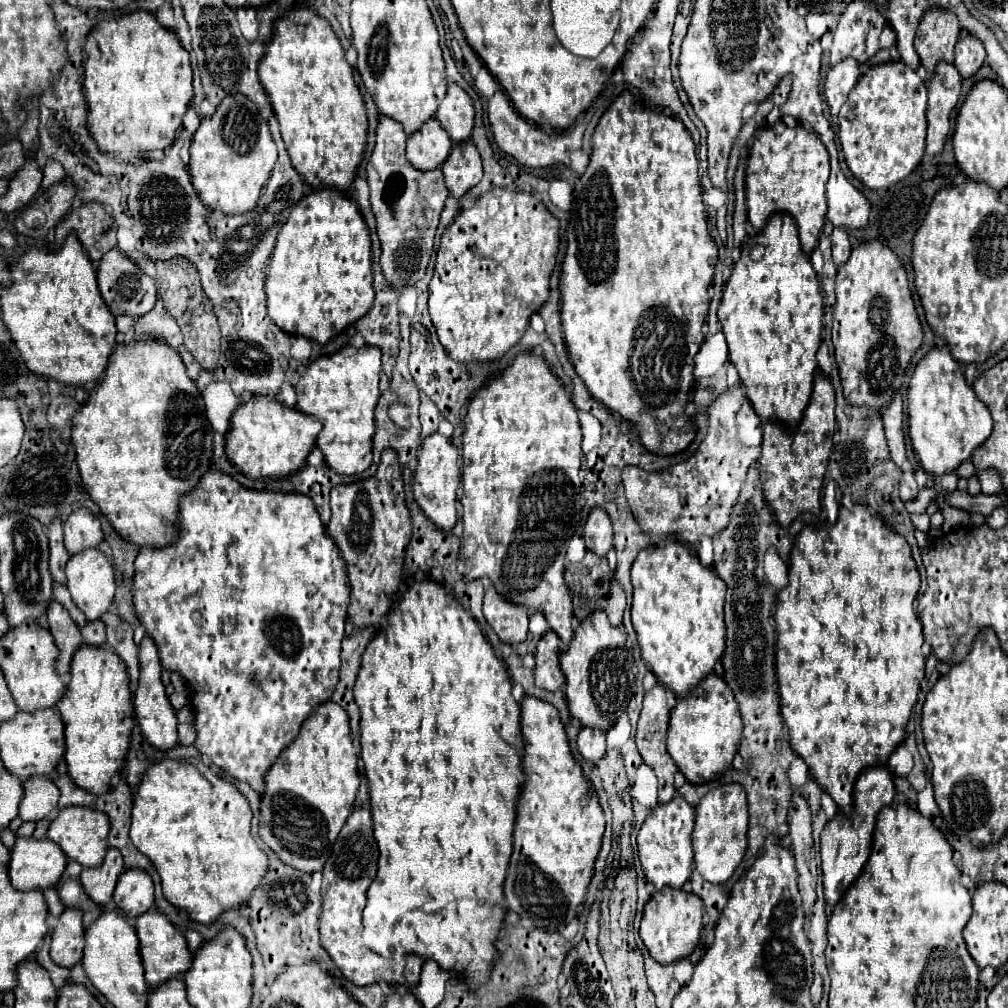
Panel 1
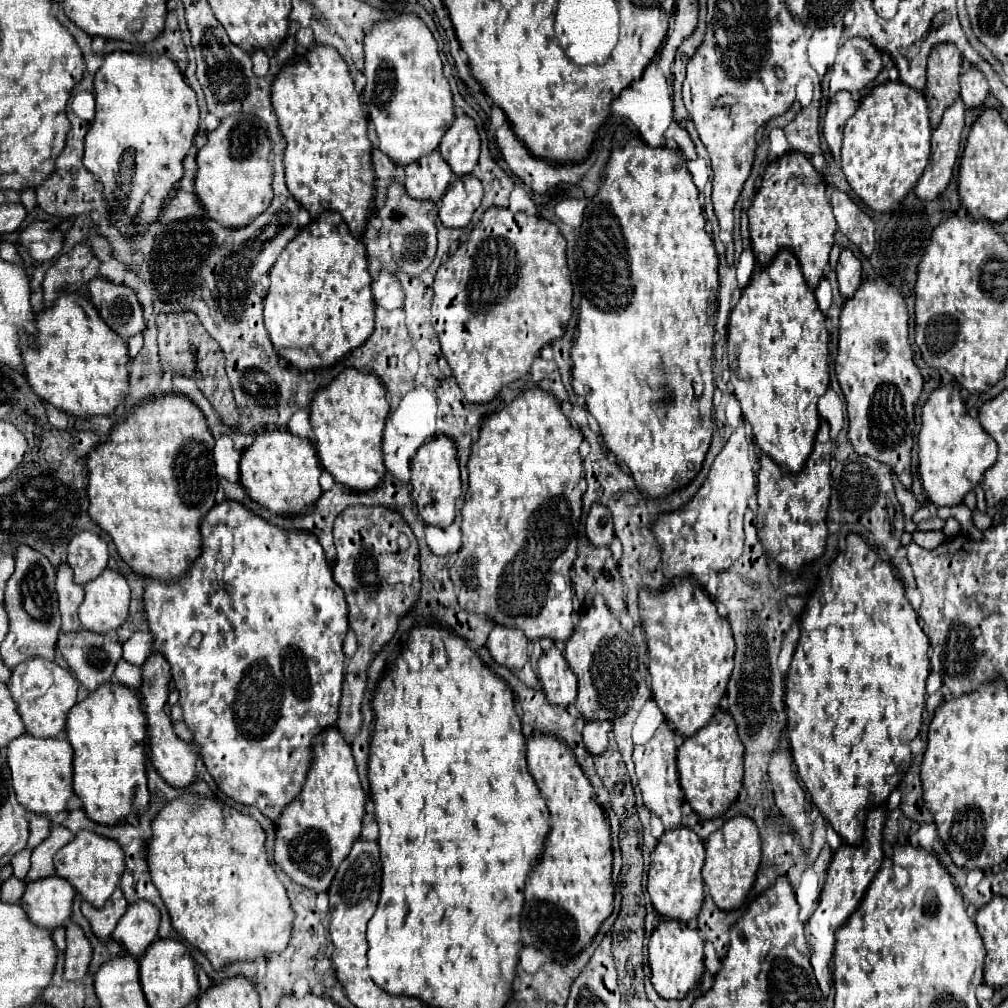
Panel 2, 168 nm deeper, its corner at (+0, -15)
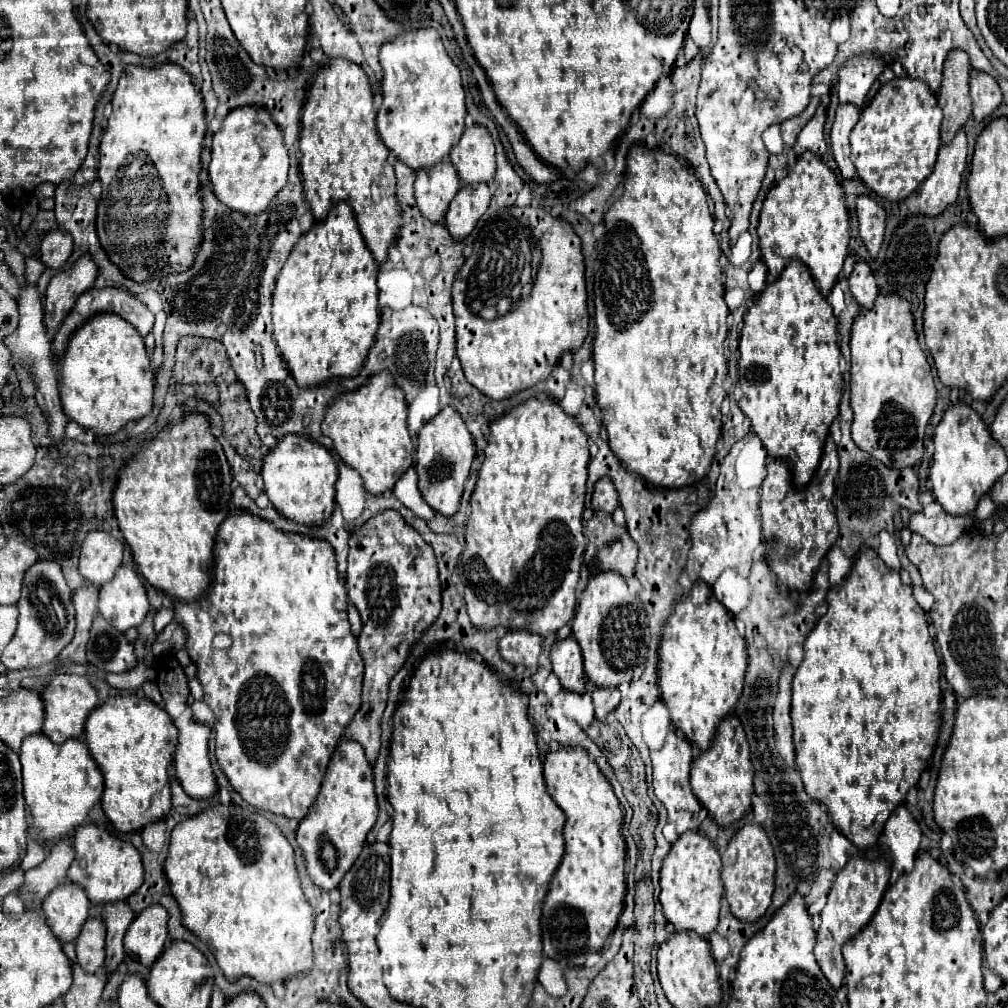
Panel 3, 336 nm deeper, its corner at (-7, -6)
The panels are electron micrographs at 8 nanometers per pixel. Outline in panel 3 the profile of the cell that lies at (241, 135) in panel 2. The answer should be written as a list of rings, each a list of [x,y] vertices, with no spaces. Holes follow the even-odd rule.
[[[240,106],[232,110],[214,134],[212,162],[208,166],[216,198],[230,210],[262,214],[270,200],[284,188],[288,174],[288,150],[282,132],[264,106]]]

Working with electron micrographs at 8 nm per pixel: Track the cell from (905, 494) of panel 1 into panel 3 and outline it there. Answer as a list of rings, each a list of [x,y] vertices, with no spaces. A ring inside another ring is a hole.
[[[880,294],[872,310],[864,310],[858,314],[852,326],[852,366],[850,366],[850,388],[852,388],[852,438],[854,442],[866,450],[870,456],[878,458],[884,466],[890,468],[908,468],[916,466],[924,454],[924,434],[926,426],[934,414],[936,406],[936,386],[930,372],[928,358],[918,344],[918,336],[914,332],[914,318],[910,312],[910,304],[894,294]]]

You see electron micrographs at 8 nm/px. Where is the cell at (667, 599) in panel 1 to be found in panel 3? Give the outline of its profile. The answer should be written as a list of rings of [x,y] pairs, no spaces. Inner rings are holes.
[[[698,582],[688,596],[674,604],[662,632],[658,658],[658,684],[672,724],[688,742],[708,750],[718,724],[734,710],[742,694],[748,654],[734,626],[734,616],[714,598],[704,582]]]

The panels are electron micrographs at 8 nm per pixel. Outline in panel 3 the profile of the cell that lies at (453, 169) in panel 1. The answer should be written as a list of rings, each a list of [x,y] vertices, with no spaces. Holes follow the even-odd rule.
[[[466,184],[460,188],[444,220],[454,242],[460,242],[466,236],[470,236],[476,222],[486,212],[488,204],[490,204],[488,184]]]

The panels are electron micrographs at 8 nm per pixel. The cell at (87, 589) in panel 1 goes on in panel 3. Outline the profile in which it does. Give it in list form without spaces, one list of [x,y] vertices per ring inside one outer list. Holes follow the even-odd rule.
[[[120,566],[114,580],[100,586],[98,610],[122,634],[142,624],[150,606],[146,588],[132,566]]]

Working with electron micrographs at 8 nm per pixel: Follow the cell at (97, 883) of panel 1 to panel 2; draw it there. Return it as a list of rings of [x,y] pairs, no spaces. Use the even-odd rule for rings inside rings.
[[[119,887],[103,907],[91,907],[91,903],[81,903],[81,913],[91,923],[93,933],[101,939],[111,937],[115,923],[121,919],[125,909],[127,909],[127,899],[123,899],[123,891]]]

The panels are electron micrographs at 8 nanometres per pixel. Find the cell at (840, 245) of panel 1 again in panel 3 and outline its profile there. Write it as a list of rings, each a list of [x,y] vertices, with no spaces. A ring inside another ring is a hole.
[[[856,262],[852,276],[848,278],[850,282],[850,292],[852,296],[858,300],[858,304],[864,310],[874,308],[874,300],[878,296],[878,288],[876,288],[876,280],[872,276],[872,270],[866,262]]]

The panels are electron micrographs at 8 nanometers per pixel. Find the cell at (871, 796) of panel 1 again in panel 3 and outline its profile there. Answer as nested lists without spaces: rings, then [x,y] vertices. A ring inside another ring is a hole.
[[[852,856],[848,864],[838,872],[834,886],[828,894],[828,902],[822,910],[822,924],[818,930],[818,940],[814,948],[816,962],[822,970],[822,974],[828,978],[828,982],[838,990],[844,982],[844,958],[842,958],[842,946],[848,938],[854,938],[874,916],[890,878],[890,866],[886,860],[866,860],[860,856]]]

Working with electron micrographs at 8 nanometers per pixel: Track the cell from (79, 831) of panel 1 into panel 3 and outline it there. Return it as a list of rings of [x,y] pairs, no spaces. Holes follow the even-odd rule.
[[[86,824],[74,834],[76,858],[68,870],[68,880],[78,884],[90,898],[92,904],[110,904],[130,898],[144,882],[144,868],[140,852],[126,840],[112,836],[108,830]]]

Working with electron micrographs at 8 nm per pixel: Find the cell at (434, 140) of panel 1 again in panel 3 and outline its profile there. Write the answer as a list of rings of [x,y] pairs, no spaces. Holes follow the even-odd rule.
[[[444,158],[438,166],[418,170],[414,188],[416,204],[422,216],[434,224],[440,224],[460,186],[462,182],[448,158]]]

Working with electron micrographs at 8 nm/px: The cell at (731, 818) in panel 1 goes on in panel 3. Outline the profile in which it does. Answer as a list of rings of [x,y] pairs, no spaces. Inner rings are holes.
[[[746,824],[742,830],[736,832],[732,842],[728,844],[726,852],[722,854],[722,880],[726,888],[726,900],[730,904],[732,914],[740,922],[756,922],[762,918],[772,902],[774,880],[776,880],[776,860],[772,844],[762,830],[760,824]]]

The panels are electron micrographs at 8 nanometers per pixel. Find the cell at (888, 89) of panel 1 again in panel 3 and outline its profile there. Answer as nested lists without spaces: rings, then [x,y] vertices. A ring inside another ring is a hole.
[[[906,76],[884,84],[860,112],[860,120],[850,134],[852,162],[862,182],[886,200],[906,200],[934,168],[940,150],[940,122],[942,110],[926,82]]]

